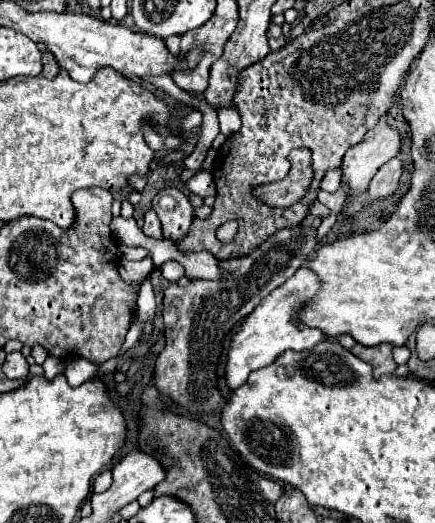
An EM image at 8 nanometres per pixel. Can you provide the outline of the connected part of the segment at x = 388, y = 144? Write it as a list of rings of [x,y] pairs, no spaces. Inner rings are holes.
[[[379,119],[379,123],[365,133],[363,141],[345,153],[341,171],[347,189],[351,193],[367,191],[379,167],[385,165],[389,159],[393,159],[399,153],[399,149],[401,149],[399,131],[389,127],[383,119]]]

